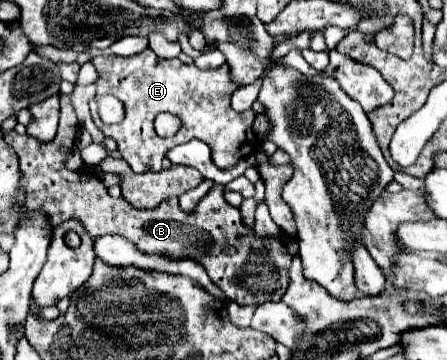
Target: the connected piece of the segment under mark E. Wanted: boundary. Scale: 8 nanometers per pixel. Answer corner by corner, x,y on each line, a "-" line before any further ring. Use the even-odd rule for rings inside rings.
150,48
128,58
96,56
92,64
100,72
100,78
96,80
96,94
112,94
126,108
126,118
120,124
110,126
100,120
96,100
90,100
94,124
106,136
116,140
120,156
130,164
134,172
160,172
166,152
176,144
184,144
192,138
198,138
210,146
212,160
220,170
236,166
242,158
254,152
256,134
252,132
252,122
256,118
256,112
232,110
230,96
234,94
238,84
232,82
228,64
222,64
214,70
200,70
196,64
182,64
178,58
158,58
-
160,112
176,114
182,120
180,130
172,138
160,138
154,130
154,118

